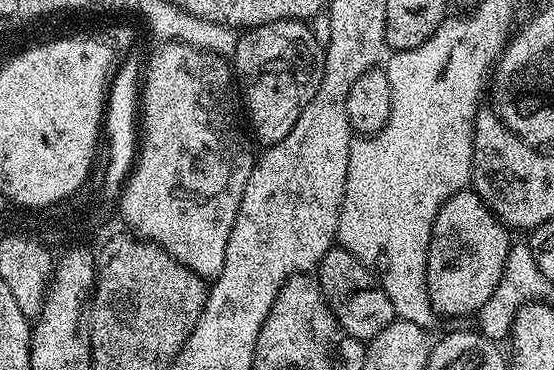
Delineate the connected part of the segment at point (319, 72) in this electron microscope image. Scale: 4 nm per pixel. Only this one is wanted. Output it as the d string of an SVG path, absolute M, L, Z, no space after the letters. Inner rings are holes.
M284 18L279 21L269 21L267 24L250 27L242 34L244 35L241 38L239 36L236 39L231 54L233 72L241 86L239 96L240 99L242 96L249 116L248 125L254 130L251 132L252 137L268 148L283 140L283 137L291 132L303 108L311 102L315 92L318 91L325 71L324 47L315 38L312 27L302 19Z

